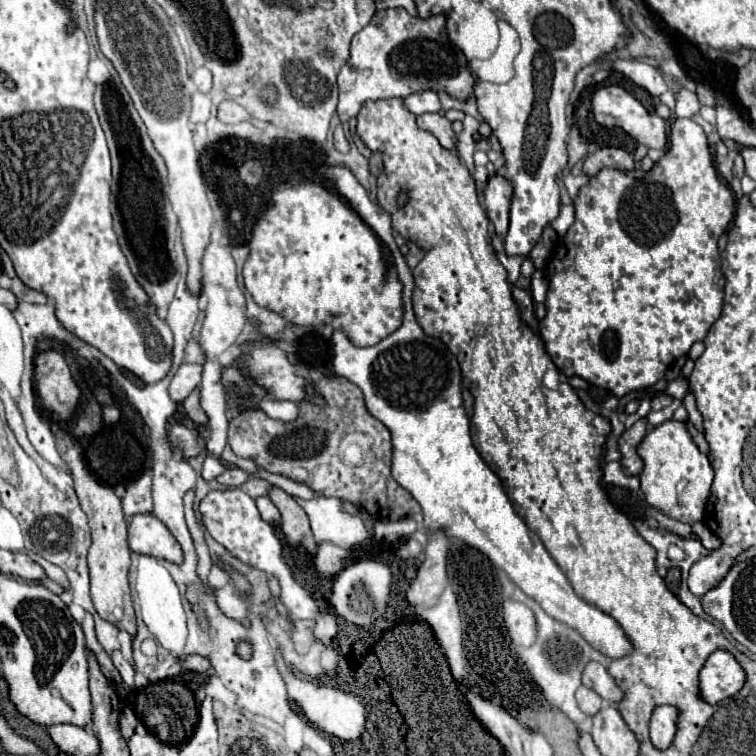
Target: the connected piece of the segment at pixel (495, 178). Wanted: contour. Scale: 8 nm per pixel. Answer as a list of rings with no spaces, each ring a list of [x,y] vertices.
[[[492,174],[488,178],[486,190],[484,190],[484,204],[486,204],[488,218],[492,220],[494,230],[500,236],[504,236],[508,230],[512,192],[514,192],[514,188],[510,186],[508,178],[504,178],[500,174]]]

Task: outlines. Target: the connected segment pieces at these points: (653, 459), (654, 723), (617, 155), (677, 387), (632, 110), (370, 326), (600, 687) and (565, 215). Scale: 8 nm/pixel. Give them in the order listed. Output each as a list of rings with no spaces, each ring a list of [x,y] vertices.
[[[668,420],[652,428],[646,434],[644,442],[638,446],[638,454],[644,460],[644,470],[640,474],[642,482],[640,488],[644,492],[646,502],[676,520],[690,524],[698,522],[704,514],[704,506],[714,480],[714,470],[710,466],[708,456],[702,454],[694,444],[686,424],[678,420]]]
[[[658,706],[650,720],[650,740],[654,748],[666,750],[678,730],[678,708],[676,706]]]
[[[604,146],[604,148],[596,150],[594,154],[590,154],[584,160],[584,174],[586,176],[594,176],[600,168],[606,168],[606,166],[608,168],[620,168],[620,170],[632,170],[634,168],[634,160],[624,148]]]
[[[678,376],[676,380],[672,380],[672,382],[668,384],[668,390],[666,390],[666,392],[668,392],[668,394],[672,394],[674,398],[682,400],[682,398],[686,396],[686,392],[688,392],[688,378]]]
[[[612,86],[610,90],[596,90],[592,94],[592,114],[596,118],[598,124],[602,126],[618,126],[622,128],[626,134],[630,134],[636,142],[648,146],[648,148],[664,148],[666,146],[666,122],[656,116],[656,114],[650,114],[642,104],[640,100],[636,100],[632,94],[628,94],[622,86]]]
[[[292,178],[290,182],[278,186],[272,192],[272,206],[266,210],[266,214],[256,222],[254,230],[252,230],[252,240],[250,240],[250,256],[244,262],[244,286],[248,286],[248,292],[252,294],[252,298],[256,300],[258,306],[264,306],[276,314],[280,314],[284,320],[292,322],[292,324],[302,324],[302,326],[310,326],[310,324],[334,324],[334,328],[342,328],[346,330],[346,334],[350,336],[350,340],[358,346],[372,346],[376,342],[380,342],[382,338],[386,338],[390,332],[394,332],[400,326],[402,320],[402,284],[396,278],[394,268],[386,268],[384,256],[382,256],[382,246],[380,240],[376,238],[376,234],[362,222],[362,218],[346,204],[346,202],[330,202],[332,194],[320,186],[320,182],[300,182],[298,178]]]
[[[588,662],[582,672],[582,684],[592,688],[596,694],[610,702],[618,702],[622,698],[622,690],[616,686],[614,678],[606,672],[600,662]]]
[[[570,204],[570,206],[562,206],[558,218],[552,222],[552,228],[554,228],[560,236],[564,236],[566,230],[572,226],[572,222],[574,222],[574,208],[572,208],[572,204]]]

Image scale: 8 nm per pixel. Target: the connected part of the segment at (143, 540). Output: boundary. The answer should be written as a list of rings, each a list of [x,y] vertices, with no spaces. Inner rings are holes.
[[[134,514],[128,526],[128,544],[132,552],[182,562],[182,548],[170,530],[152,514]]]

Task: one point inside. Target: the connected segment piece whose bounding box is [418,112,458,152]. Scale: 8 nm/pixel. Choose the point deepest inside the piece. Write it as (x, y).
(438, 124)

